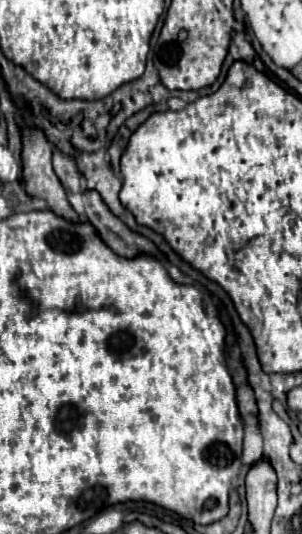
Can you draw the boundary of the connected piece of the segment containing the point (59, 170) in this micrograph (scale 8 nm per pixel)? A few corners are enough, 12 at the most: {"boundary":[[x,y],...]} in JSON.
{"boundary":[[54,150],[52,164],[62,186],[80,192],[76,160]]}

